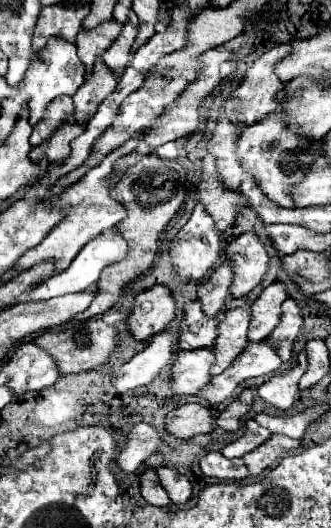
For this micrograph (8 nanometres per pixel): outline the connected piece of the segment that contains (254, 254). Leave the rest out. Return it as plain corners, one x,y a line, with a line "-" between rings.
248,232
226,246
226,260
234,264
234,284
230,284
230,296
240,298
262,282
270,258
258,236

